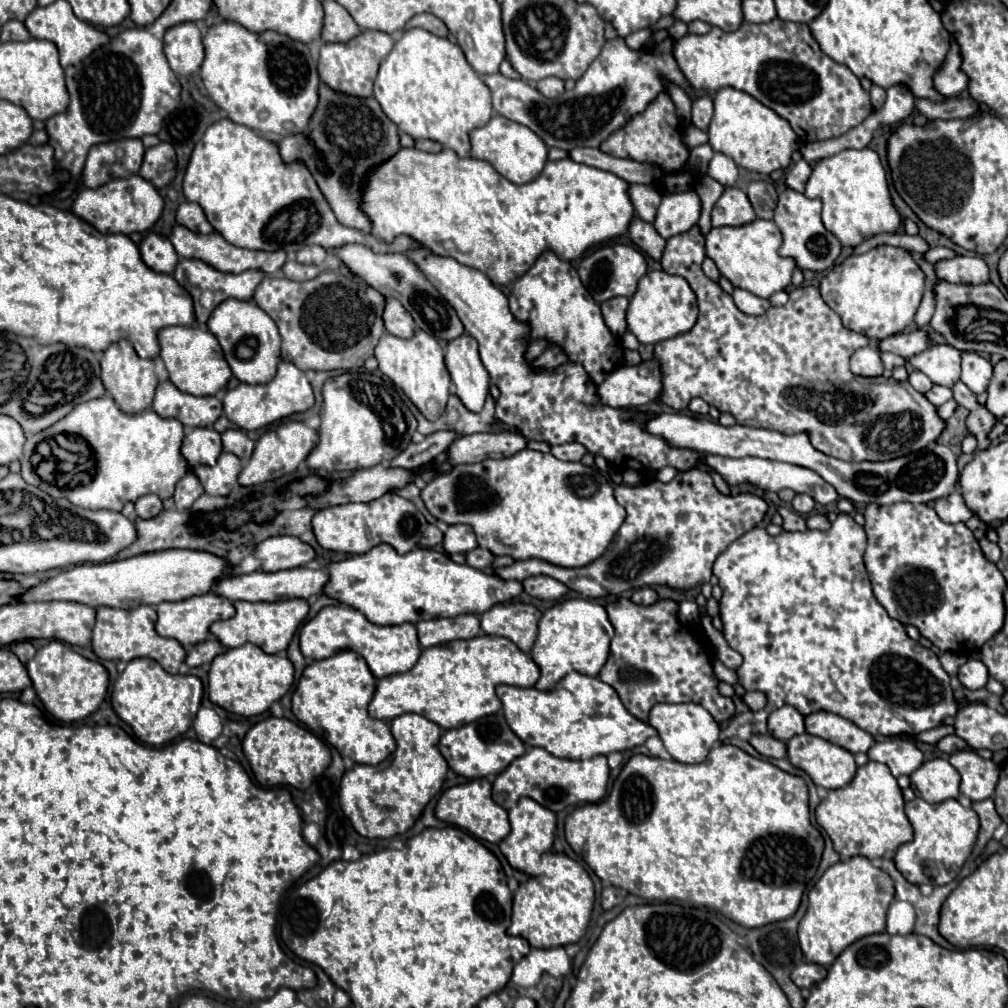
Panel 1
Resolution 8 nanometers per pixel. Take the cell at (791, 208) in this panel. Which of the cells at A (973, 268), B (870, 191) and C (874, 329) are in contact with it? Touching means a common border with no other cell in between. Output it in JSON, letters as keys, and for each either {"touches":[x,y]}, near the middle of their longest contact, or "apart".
{"A":"apart","B":{"touches":[821,217]},"C":{"touches":[827,269]}}

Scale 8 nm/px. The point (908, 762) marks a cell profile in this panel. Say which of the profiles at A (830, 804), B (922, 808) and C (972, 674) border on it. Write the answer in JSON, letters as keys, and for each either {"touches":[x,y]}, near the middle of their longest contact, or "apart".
{"A":{"touches":[886,765]},"B":"apart","C":"apart"}

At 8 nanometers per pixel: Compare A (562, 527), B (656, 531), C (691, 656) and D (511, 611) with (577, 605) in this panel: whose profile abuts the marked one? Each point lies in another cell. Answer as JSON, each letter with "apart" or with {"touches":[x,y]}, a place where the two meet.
{"A":"apart","B":{"touches":[588,598]},"C":{"touches":[611,639]},"D":{"touches":[537,632]}}

